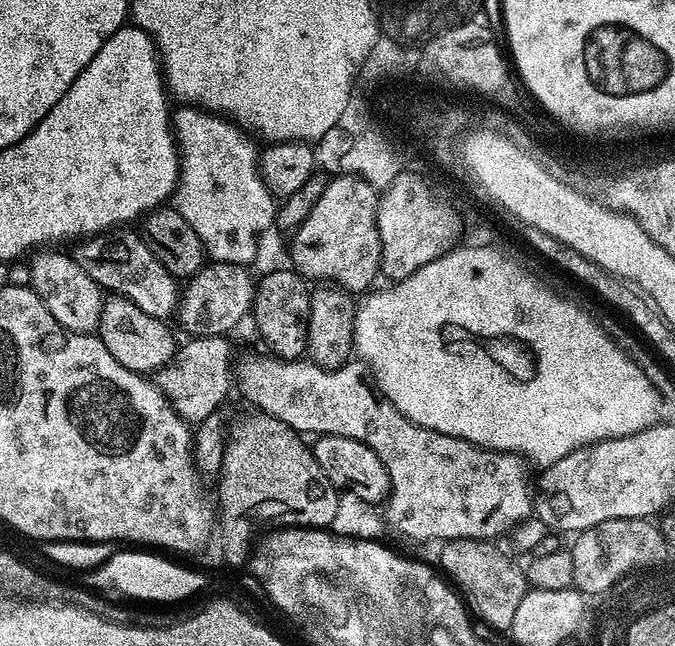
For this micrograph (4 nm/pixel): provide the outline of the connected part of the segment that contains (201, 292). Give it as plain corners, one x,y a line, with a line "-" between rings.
208,262
205,263
204,267
201,268
195,276
191,277
191,279
189,279
187,283
183,285
182,291
180,293
180,303
178,305
178,317
180,316
180,324
185,328
186,331
188,331
188,334
191,334
192,336
223,336
225,334
231,333
231,328
238,327
239,324
243,322
244,316
246,320
246,317
252,311
252,299
256,293
256,280
254,279
254,276
251,276
251,274
248,273
248,271
249,269
242,264
222,264
219,262

